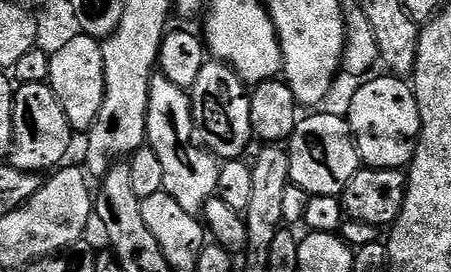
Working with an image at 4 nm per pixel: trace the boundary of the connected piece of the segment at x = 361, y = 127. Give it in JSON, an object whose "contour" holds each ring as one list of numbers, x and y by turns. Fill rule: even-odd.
{"contour":[[386,75,366,80,349,101,347,120,357,144,357,154,370,169,404,170,413,159,421,134,421,116,412,84,400,76]]}

